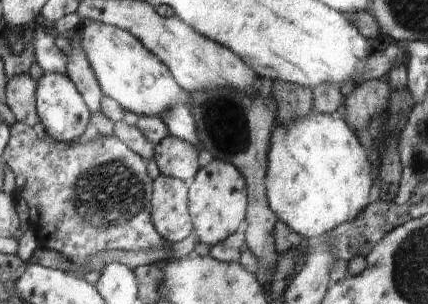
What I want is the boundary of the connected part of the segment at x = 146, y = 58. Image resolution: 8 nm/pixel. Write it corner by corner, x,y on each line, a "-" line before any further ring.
92,22
80,25
82,48
91,69
97,78
103,96
114,99
124,111
131,111
138,116
159,116
166,114
174,103
182,103
190,107
190,93
186,92
171,75
166,65
156,55
153,55
130,31
103,22

